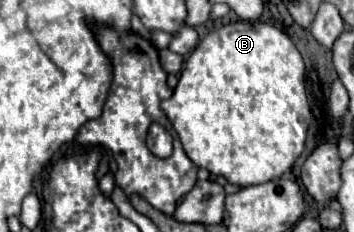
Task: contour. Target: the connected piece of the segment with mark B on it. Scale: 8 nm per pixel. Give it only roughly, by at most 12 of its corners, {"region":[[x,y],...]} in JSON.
{"region":[[233,22],[187,56],[161,110],[237,186],[304,151],[305,64]]}

